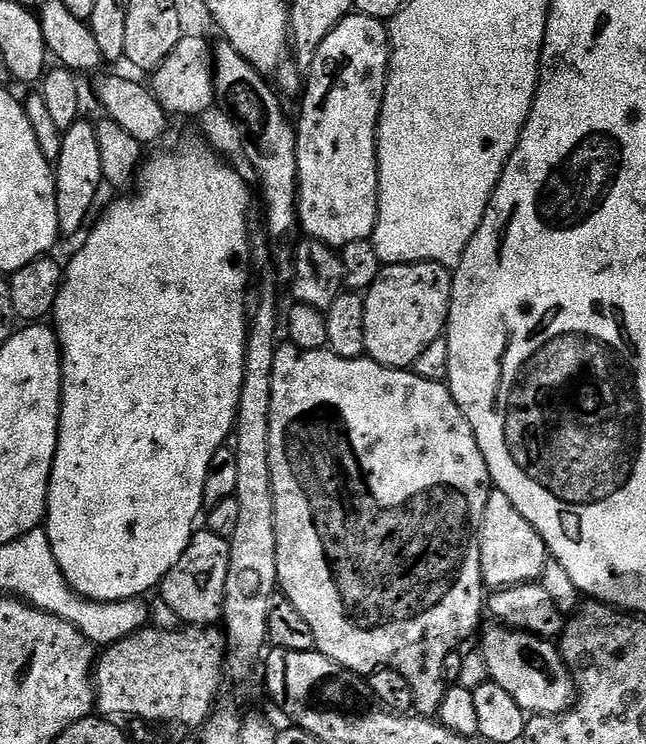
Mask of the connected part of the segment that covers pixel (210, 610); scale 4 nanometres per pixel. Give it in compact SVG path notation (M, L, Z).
M207 530L197 531L190 546L174 562L160 584L158 596L174 610L184 626L216 626L224 614L224 595L226 594L226 574L230 574L231 543L225 537Z

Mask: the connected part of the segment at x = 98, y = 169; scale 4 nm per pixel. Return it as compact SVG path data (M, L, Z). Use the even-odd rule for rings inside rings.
M91 119L76 120L74 126L70 126L62 133L62 150L54 162L54 175L60 235L64 238L76 235L79 237L89 223L88 215L96 204L96 195L99 194L100 188L105 187L102 154L98 151L98 134L96 125ZM84 223L86 223L85 228Z

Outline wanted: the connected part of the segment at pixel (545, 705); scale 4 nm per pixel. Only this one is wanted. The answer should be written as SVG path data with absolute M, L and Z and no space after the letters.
M507 626L492 627L496 628L483 629L484 641L478 647L491 683L502 686L502 690L506 690L506 694L510 694L510 698L522 706L525 714L559 716L567 712L577 697L576 684L564 665L559 647L543 636L531 636L529 632L517 632Z

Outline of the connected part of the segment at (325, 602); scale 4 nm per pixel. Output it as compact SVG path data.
M284 342L279 345L274 354L274 370L272 371L274 386L270 398L270 478L272 479L272 493L274 494L274 514L276 515L276 541L278 542L278 578L276 583L279 591L306 618L310 625L310 634L314 634L316 643L315 651L321 652L326 658L330 658L338 666L357 674L371 674L379 668L393 668L406 682L410 682L410 690L414 694L414 708L421 717L432 718L439 713L444 697L446 681L444 678L444 659L446 654L461 647L460 643L475 630L479 629L480 615L483 617L486 612L486 589L482 578L482 562L480 561L480 523L482 522L482 510L486 510L488 496L494 490L494 485L488 479L488 467L486 458L482 458L482 450L478 450L478 438L474 438L474 430L462 414L458 402L454 402L452 391L448 389L447 383L430 382L426 378L418 378L415 371L407 368L387 368L378 362L367 358L351 360L350 358L338 358L338 354L321 350L318 352L303 352L291 342Z

